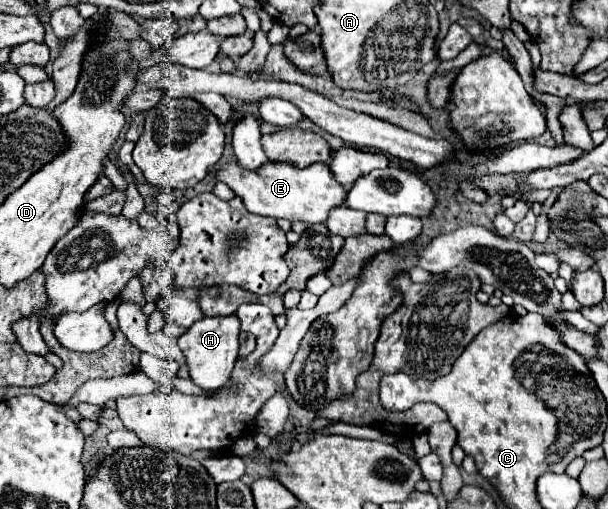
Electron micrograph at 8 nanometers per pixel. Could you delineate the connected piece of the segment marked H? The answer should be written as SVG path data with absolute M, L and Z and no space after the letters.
M236 315L228 317L204 317L196 321L186 333L180 337L180 349L184 353L190 379L202 389L218 389L222 387L232 373L232 367L238 359L238 335L240 321Z

